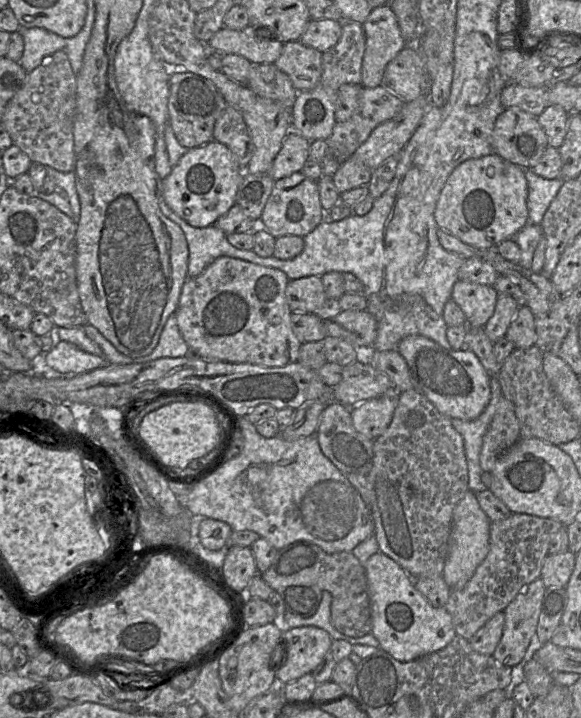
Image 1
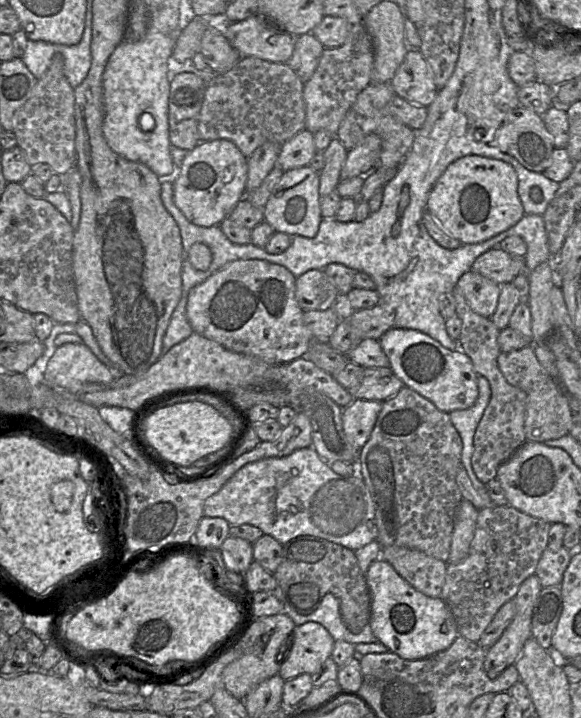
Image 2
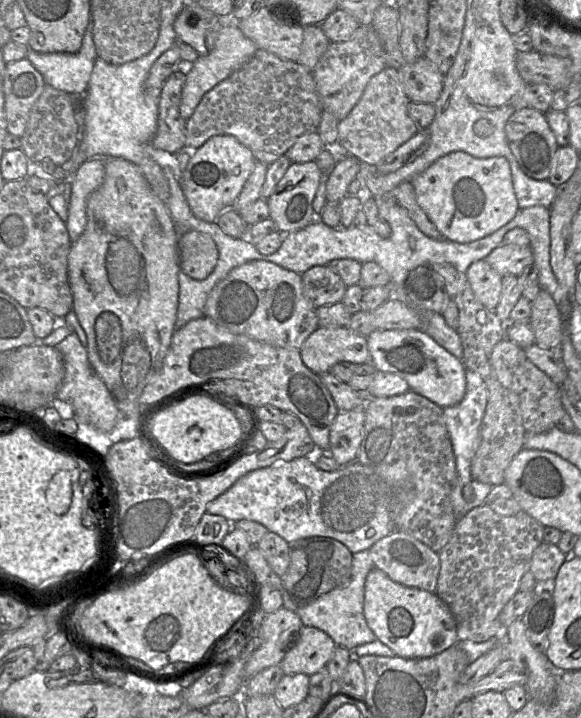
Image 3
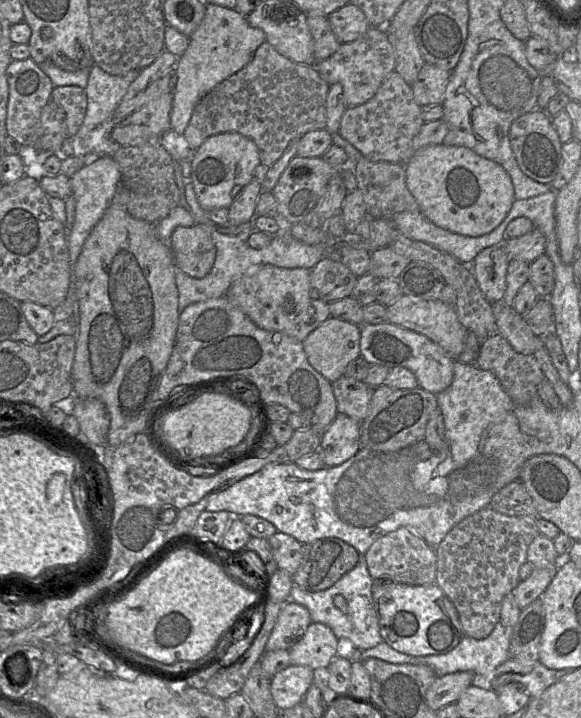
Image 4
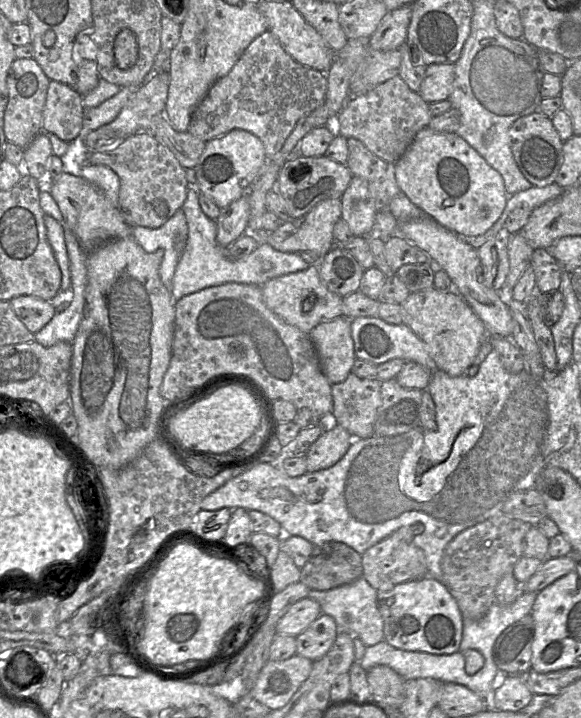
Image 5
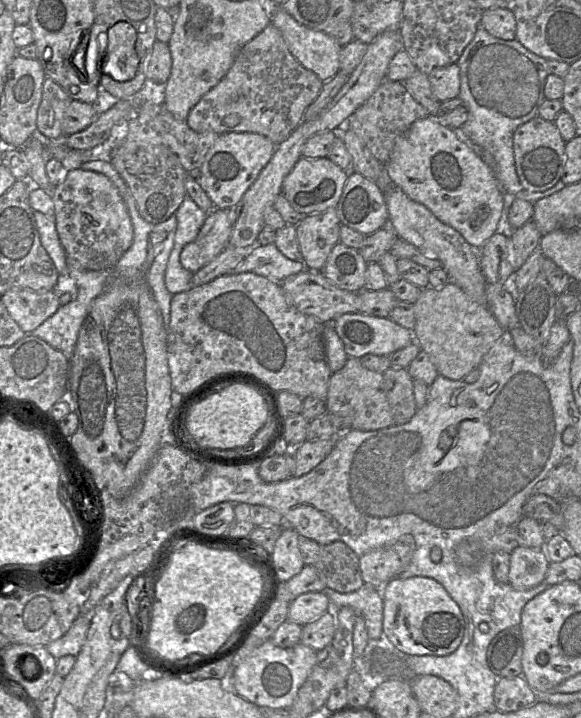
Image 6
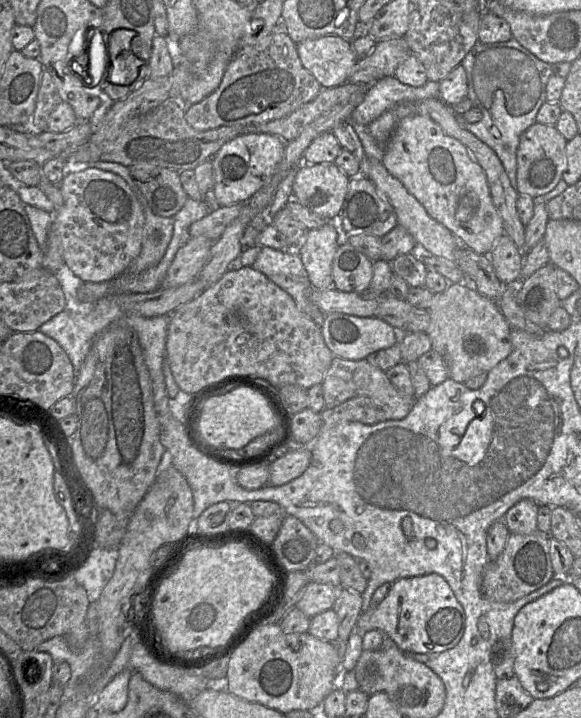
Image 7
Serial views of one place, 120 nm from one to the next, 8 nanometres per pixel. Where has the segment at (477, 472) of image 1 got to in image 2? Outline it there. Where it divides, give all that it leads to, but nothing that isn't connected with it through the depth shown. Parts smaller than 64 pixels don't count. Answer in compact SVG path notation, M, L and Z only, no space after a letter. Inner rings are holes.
M478 375L478 390L477 401L472 407L465 410L456 410L448 414L463 443L461 461L468 477L474 488L486 490L486 484L478 479L471 462L474 452L474 435L491 397L489 381L481 375Z

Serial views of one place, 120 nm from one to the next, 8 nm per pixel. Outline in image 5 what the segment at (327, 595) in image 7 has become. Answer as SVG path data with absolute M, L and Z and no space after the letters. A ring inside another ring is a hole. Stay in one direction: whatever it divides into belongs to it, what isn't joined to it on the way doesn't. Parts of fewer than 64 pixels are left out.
M305 597L288 608L276 624L276 633L296 637L303 632L317 617L322 614L320 604Z

